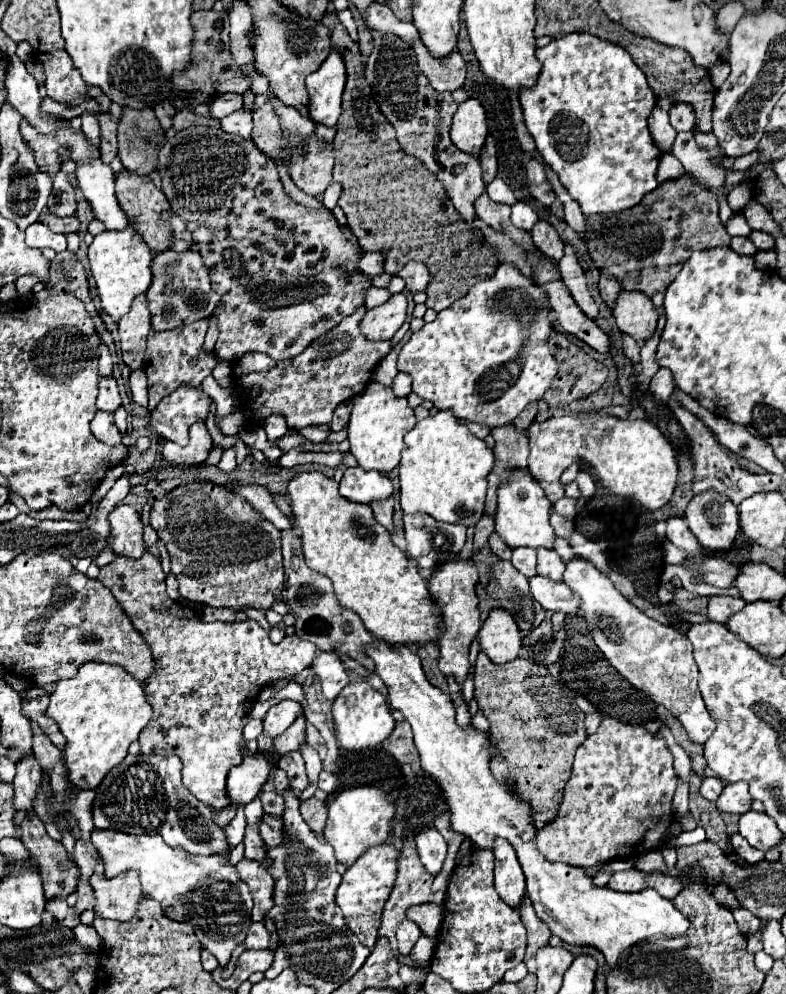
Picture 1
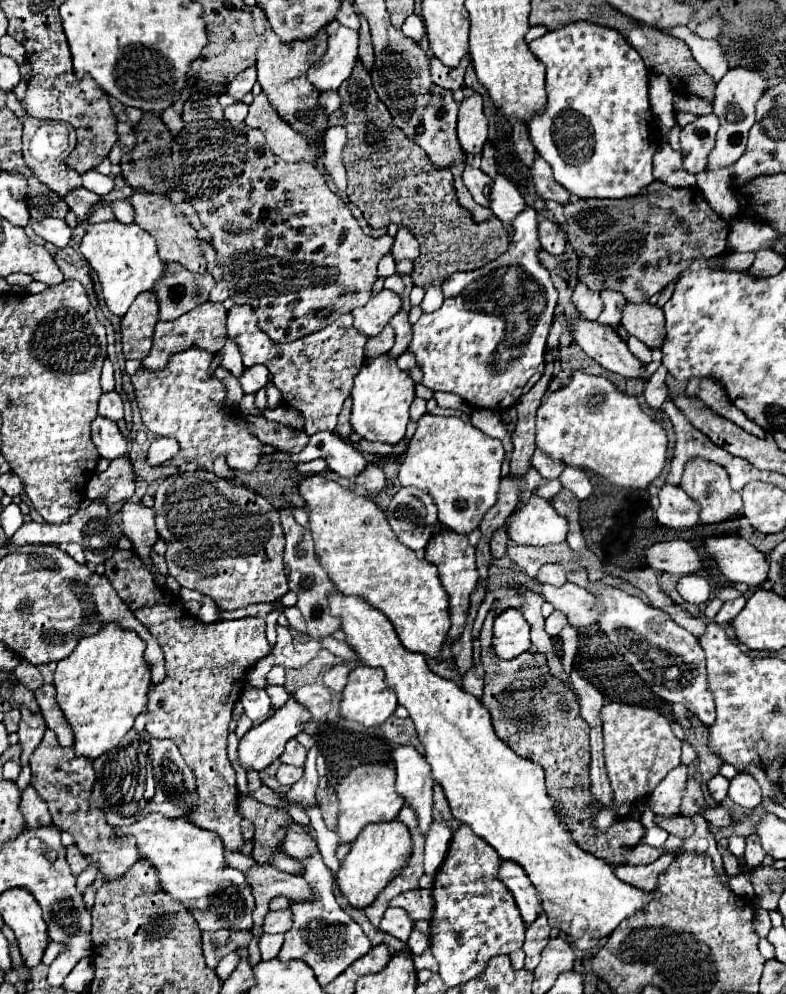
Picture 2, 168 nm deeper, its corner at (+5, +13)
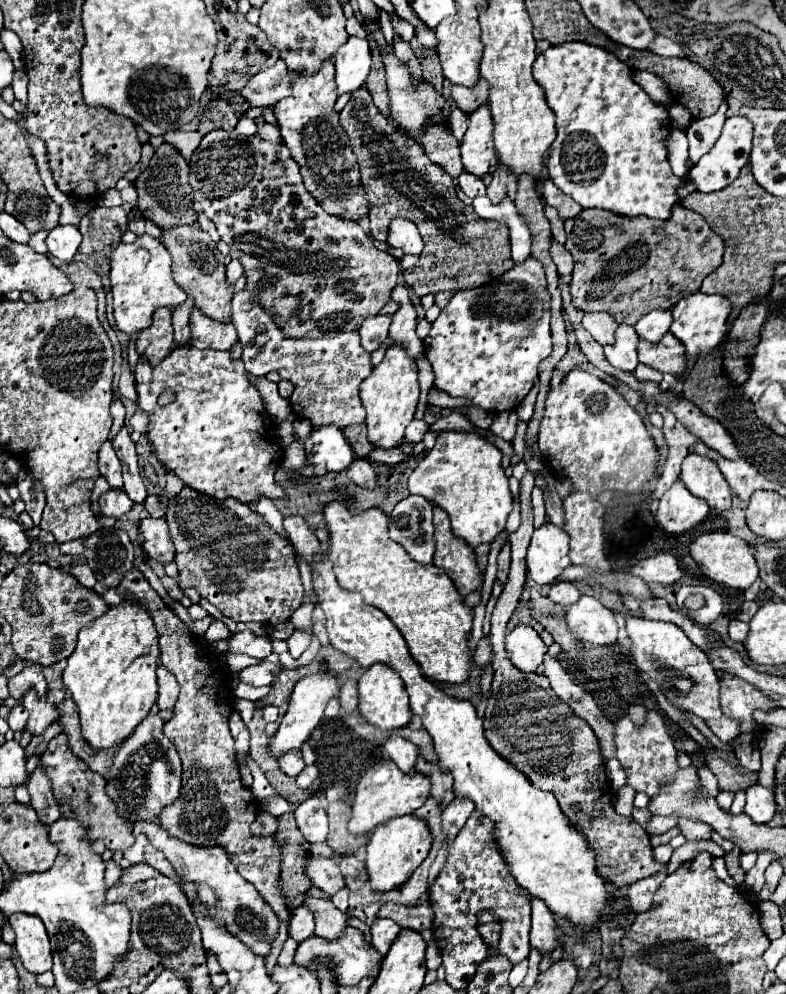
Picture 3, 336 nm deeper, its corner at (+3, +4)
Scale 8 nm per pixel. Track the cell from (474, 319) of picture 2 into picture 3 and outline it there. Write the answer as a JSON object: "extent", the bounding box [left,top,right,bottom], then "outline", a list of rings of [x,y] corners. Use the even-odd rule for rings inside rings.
{"extent":[424,258,550,412],"outline":[[[530,258],[526,264],[516,264],[510,272],[502,274],[494,282],[456,292],[438,320],[432,324],[430,336],[424,340],[426,358],[430,360],[436,380],[434,386],[454,398],[468,398],[474,406],[486,412],[516,410],[524,396],[538,380],[538,364],[550,356],[550,294],[546,292],[546,276],[542,264]]]}

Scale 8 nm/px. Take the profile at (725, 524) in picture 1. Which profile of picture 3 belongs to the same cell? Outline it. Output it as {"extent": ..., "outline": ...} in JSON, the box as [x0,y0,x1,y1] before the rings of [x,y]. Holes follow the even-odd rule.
{"extent":[680,454,732,510],"outline":[[[698,454],[686,456],[686,460],[682,462],[680,480],[694,496],[706,498],[712,510],[730,508],[732,504],[730,486],[714,460]]]}

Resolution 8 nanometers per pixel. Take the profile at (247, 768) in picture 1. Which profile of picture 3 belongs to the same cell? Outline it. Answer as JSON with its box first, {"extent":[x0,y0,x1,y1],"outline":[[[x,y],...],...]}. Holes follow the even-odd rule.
{"extent":[270,672,340,758],"outline":[[[316,672],[316,674],[302,676],[302,680],[298,680],[298,684],[294,686],[294,692],[288,704],[288,712],[284,714],[278,732],[270,738],[270,754],[274,758],[280,758],[288,750],[298,750],[306,742],[306,738],[312,734],[312,730],[318,726],[318,722],[322,720],[328,700],[338,696],[338,692],[340,692],[340,684],[336,676],[330,672]]]}

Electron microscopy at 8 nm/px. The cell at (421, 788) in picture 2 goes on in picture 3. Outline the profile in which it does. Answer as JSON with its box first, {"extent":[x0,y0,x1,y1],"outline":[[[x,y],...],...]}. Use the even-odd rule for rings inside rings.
{"extent":[384,734,416,772],"outline":[[[390,734],[386,740],[384,740],[384,752],[398,764],[398,768],[402,772],[410,772],[416,764],[416,746],[408,740],[404,740],[402,736],[398,734]]]}

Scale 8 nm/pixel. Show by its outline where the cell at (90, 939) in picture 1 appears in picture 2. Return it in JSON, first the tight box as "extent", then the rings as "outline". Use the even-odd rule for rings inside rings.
{"extent":[42,941,64,965],"outline":[[[50,941],[48,943],[48,947],[46,947],[46,951],[44,951],[44,957],[42,957],[42,963],[46,963],[46,965],[50,965],[60,953],[64,951],[64,943],[56,943],[56,941]]]}

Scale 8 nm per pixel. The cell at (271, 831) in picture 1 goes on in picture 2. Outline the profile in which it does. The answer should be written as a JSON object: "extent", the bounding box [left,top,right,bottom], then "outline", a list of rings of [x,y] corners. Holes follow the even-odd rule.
{"extent":[280,823,318,859],"outline":[[[290,823],[286,827],[286,835],[280,847],[284,853],[288,853],[294,859],[304,859],[304,855],[308,855],[308,851],[318,851],[316,841],[304,831],[304,827],[300,827],[298,823]]]}

